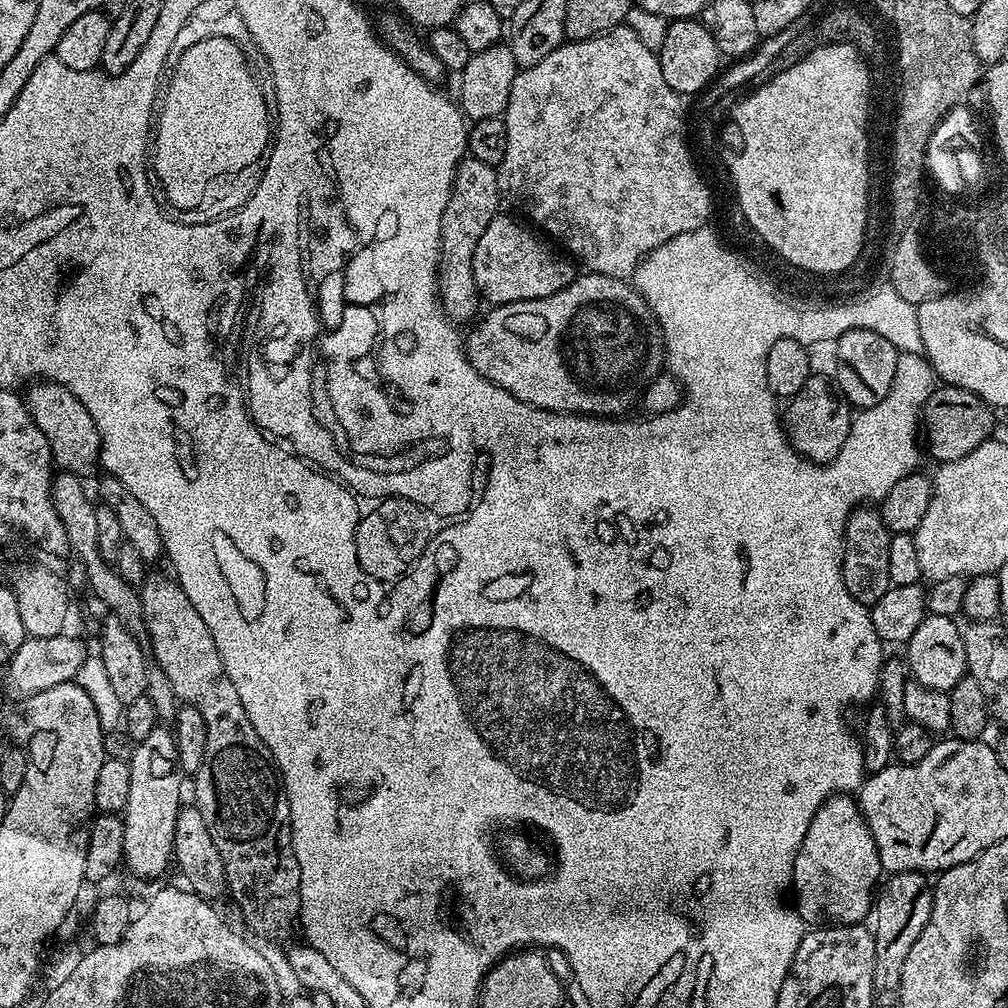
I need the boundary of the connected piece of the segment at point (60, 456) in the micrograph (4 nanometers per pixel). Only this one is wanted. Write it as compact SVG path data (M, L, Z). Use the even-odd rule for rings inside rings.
M36 382L29 388L32 389L26 392L28 409L38 430L42 430L42 434L46 434L46 442L50 442L55 467L61 472L73 472L75 476L87 477L87 472L94 471L100 464L100 435L98 426L94 426L94 418L90 418L90 410L86 410L86 406L82 406L82 402L78 402L78 398L74 398L74 394L66 390L66 386L58 386L51 382Z

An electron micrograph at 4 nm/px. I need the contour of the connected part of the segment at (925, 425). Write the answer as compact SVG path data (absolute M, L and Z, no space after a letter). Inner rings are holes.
M951 386L937 387L922 413L922 440L926 445L927 455L929 452L940 464L954 462L954 458L966 458L970 450L982 446L982 442L993 439L995 432L992 431L996 428L995 414L997 415L993 405L970 394L970 390Z

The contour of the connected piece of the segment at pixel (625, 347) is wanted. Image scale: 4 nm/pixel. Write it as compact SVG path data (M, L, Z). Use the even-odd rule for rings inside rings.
M588 272L587 274L577 275L575 280L558 294L550 294L541 300L523 300L522 302L510 302L509 304L498 304L487 309L484 321L473 330L464 340L464 352L468 355L470 366L482 374L494 386L514 394L522 402L526 402L535 408L541 408L547 412L558 412L561 414L579 414L581 416L594 416L597 418L620 418L632 407L637 407L642 393L647 388L651 380L655 380L661 375L662 369L666 364L666 353L664 350L664 334L660 330L660 321L653 314L652 308L641 298L639 292L628 280L619 280L603 276L597 272Z

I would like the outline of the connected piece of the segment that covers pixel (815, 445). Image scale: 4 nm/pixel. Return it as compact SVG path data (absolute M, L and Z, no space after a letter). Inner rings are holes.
M819 374L808 377L806 386L798 390L798 394L787 401L788 412L783 413L784 431L792 448L799 456L812 460L816 464L827 464L842 450L846 438L850 434L850 426L854 419L854 409L841 394L831 379Z

